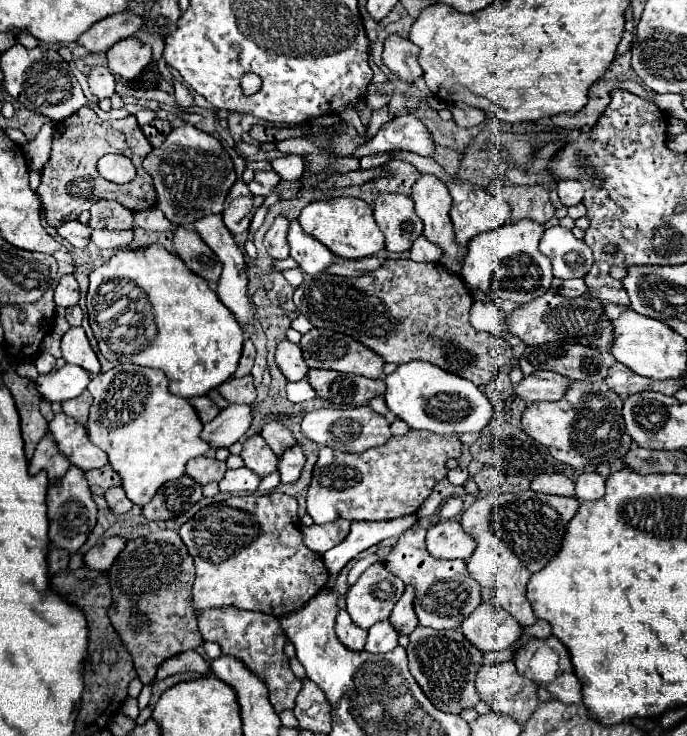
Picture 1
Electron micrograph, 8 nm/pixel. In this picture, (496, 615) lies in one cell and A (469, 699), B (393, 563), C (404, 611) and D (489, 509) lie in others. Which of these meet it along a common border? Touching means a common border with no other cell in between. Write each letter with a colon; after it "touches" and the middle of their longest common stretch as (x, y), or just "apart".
A: touches (470, 642)
B: touches (468, 615)
C: apart
D: touches (504, 612)

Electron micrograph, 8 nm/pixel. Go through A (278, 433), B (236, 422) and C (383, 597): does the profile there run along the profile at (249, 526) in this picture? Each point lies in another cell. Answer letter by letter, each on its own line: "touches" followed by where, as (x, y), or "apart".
A: apart
B: apart
C: apart

